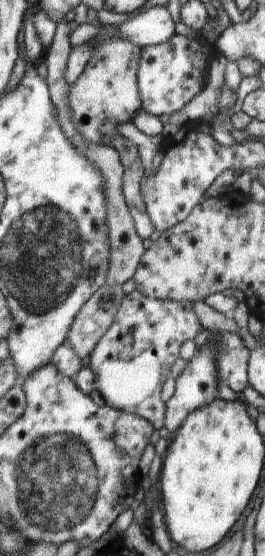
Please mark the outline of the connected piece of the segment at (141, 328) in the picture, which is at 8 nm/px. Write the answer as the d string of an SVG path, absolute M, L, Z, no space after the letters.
M137 290L126 294L109 330L95 345L88 362L89 368L95 373L95 389L104 398L105 405L144 418L154 426L156 434L164 426L165 403L160 395L163 383L171 374L171 366L179 358L181 344L194 339L201 329L191 301L150 299Z

